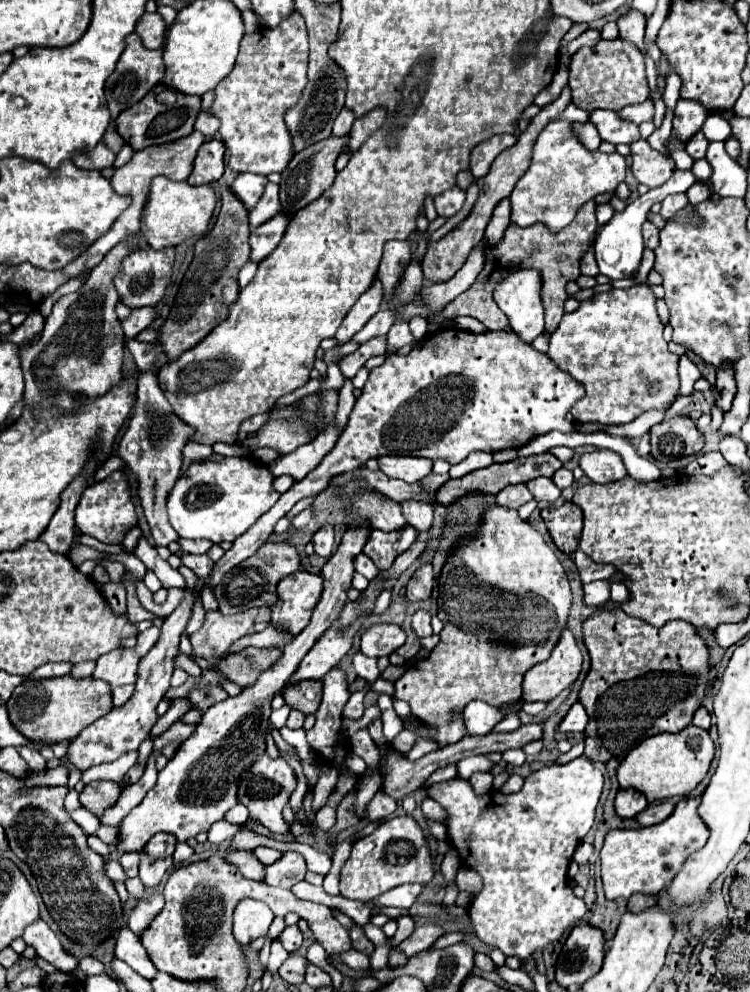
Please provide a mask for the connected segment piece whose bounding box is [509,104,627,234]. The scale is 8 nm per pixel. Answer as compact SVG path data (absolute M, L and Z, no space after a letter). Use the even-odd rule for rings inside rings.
M569 104L565 112L549 122L539 134L533 146L533 158L529 170L517 182L511 194L511 222L517 226L533 226L543 224L549 232L557 234L565 226L569 226L577 214L577 210L593 200L597 194L613 192L623 180L627 172L627 160L621 154L603 154L599 150L587 150L579 136L573 132L573 124L585 124L589 114L579 110L575 104Z

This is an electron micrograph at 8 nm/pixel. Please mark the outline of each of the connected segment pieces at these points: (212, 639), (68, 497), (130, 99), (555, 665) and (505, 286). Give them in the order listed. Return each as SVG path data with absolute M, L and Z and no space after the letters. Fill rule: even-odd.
M257 608L233 616L223 616L219 614L219 610L207 612L201 630L191 636L193 652L207 660L219 658L235 640L251 632L255 616L257 616Z
M79 476L65 492L63 492L63 502L59 506L59 510L55 512L55 516L51 518L49 526L45 528L45 532L39 536L41 542L45 542L51 552L57 554L67 554L69 548L73 546L73 536L75 536L75 508L77 502L81 498L81 492L85 490L85 476Z
M135 32L129 34L127 48L119 58L117 68L113 70L113 74L105 82L105 98L107 98L111 118L115 118L115 114L121 114L123 110L127 110L127 106L133 106L135 102L139 102L155 84L161 82L163 76L165 76L163 50L149 50L143 46L141 38Z
M565 628L559 636L557 646L551 652L551 658L539 666L533 666L523 680L523 700L553 700L565 688L569 688L581 672L583 656L575 642L575 636Z
M515 268L509 272L501 282L495 284L493 298L497 306L503 310L503 314L509 318L509 324L513 332L523 340L523 342L533 342L541 332L543 332L543 302L541 302L541 272L535 268Z

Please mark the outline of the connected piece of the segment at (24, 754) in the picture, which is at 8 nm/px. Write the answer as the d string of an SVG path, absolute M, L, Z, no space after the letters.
M19 746L19 754L29 764L31 772L45 770L45 758L39 754L37 748L33 748L33 746Z

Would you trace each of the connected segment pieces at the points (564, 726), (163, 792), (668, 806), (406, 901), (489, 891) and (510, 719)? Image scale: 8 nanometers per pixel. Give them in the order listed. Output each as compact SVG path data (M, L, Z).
M577 702L573 704L573 708L567 712L565 720L559 726L559 732L583 732L587 726L587 712L585 708Z
M367 520L355 522L353 526L347 528L337 552L327 560L327 564L321 570L325 588L307 628L301 634L293 636L291 642L287 642L281 648L281 658L269 670L261 672L251 686L245 686L241 694L211 706L203 714L203 720L195 726L193 734L185 742L181 742L177 754L159 772L159 780L155 788L151 788L143 798L143 802L135 806L121 820L119 838L115 844L115 850L119 854L141 852L157 832L169 832L179 842L187 842L187 838L197 836L199 832L209 832L211 824L223 820L225 812L237 804L235 788L239 784L243 770L247 770L251 762L255 762L255 758L261 758L261 754L265 754L265 736L269 730L271 700L289 682L293 672L299 668L303 656L315 646L315 642L323 636L323 632L329 630L331 624L339 618L347 602L351 578L355 574L353 560L363 552L369 532L371 532L371 524Z
M665 800L661 804L649 804L647 810L643 810L643 814L637 816L639 824L641 826L653 826L653 824L659 824L663 820L667 820L671 816L671 812L675 810L675 800Z
M403 884L403 886L397 886L381 896L377 896L373 900L375 906L379 908L385 908L385 906L395 906L395 908L411 908L413 902L417 900L417 896L421 894L423 886L421 884Z
M579 756L567 764L545 766L533 772L519 792L509 796L497 790L477 796L469 780L459 778L435 784L427 788L427 792L449 814L447 834L459 850L461 864L473 868L483 878L483 890L469 906L469 918L477 936L485 944L497 946L505 956L519 956L525 960L535 954L535 950L559 940L565 928L585 918L585 902L575 898L571 886L567 884L567 866L575 848L593 826L595 808L603 792L603 772L595 768L591 760Z
M509 712L505 716L505 720L501 724L495 726L495 732L509 732L509 730L517 730L521 726L521 720L519 720L519 714L517 712Z

